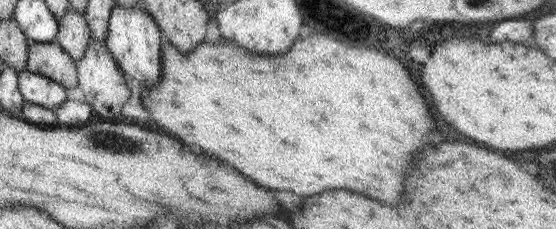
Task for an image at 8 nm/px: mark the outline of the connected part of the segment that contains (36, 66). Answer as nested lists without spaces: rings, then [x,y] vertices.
[[[29,41],[27,71],[39,73],[65,86],[78,86],[76,61],[55,42]]]

